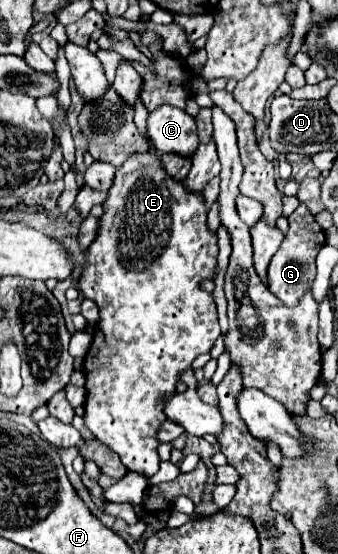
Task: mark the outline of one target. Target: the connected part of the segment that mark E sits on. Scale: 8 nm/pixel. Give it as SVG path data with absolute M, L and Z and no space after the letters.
M133 152L129 154L129 158L117 168L113 184L107 192L107 198L103 202L103 216L99 218L99 228L97 228L97 236L91 242L91 246L85 252L85 268L81 272L79 278L79 292L93 300L99 306L99 322L95 324L95 332L93 332L93 342L89 346L89 352L85 354L85 362L83 362L83 374L85 374L85 390L87 390L87 398L85 398L85 426L95 434L97 440L101 440L103 444L107 444L113 452L119 454L121 462L127 466L127 470L131 472L139 472L145 476L153 476L159 470L159 454L157 454L157 432L161 428L161 424L167 420L165 416L165 404L167 400L177 392L177 384L181 380L181 372L185 372L187 368L191 368L191 362L199 356L211 350L213 342L217 340L217 336L221 334L219 330L219 322L217 322L217 310L215 310L215 302L213 296L209 292L205 292L201 288L201 280L215 278L215 268L217 268L217 234L209 230L207 226L207 204L203 194L191 192L187 190L187 186L183 184L183 180L175 180L173 176L169 176L165 172L165 168L161 168L161 156L157 152Z

